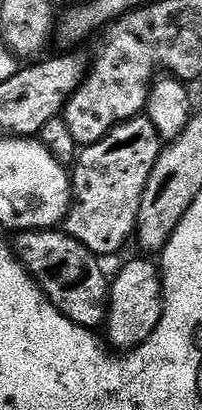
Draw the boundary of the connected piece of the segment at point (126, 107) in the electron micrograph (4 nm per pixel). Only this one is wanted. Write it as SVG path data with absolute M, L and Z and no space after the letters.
M140 43L135 47L121 46L118 49L119 56L107 56L107 60L94 61L95 69L91 68L86 73L83 83L72 93L70 100L66 103L65 119L69 130L73 133L76 145L86 146L97 143L105 138L116 124L138 117L146 109L149 85L153 80L151 71L155 68L154 62L151 61L152 45Z

